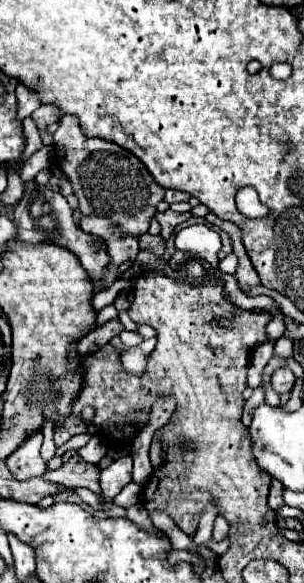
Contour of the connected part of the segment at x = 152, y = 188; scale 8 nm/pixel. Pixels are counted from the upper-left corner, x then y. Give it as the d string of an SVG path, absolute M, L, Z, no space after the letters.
M64 115L60 119L52 145L58 167L72 183L74 195L80 203L78 209L84 217L106 217L122 235L128 237L140 237L148 231L148 225L156 215L156 205L164 199L164 187L154 181L146 165L136 155L112 141L86 137L74 115Z

